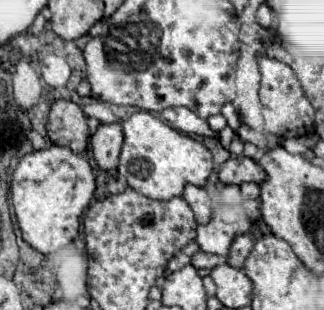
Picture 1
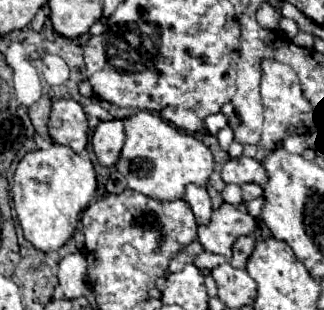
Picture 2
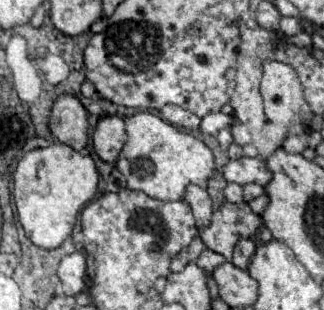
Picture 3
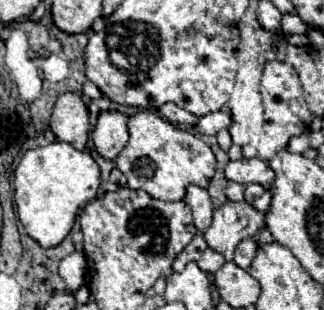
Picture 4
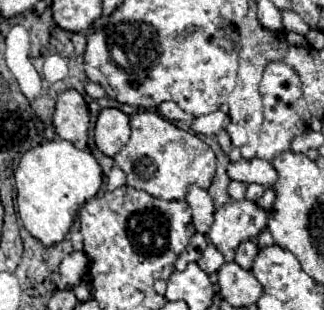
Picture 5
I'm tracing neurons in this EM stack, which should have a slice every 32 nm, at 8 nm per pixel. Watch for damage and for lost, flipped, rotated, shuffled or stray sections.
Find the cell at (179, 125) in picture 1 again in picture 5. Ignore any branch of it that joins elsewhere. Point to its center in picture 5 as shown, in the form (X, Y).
(171, 111)

